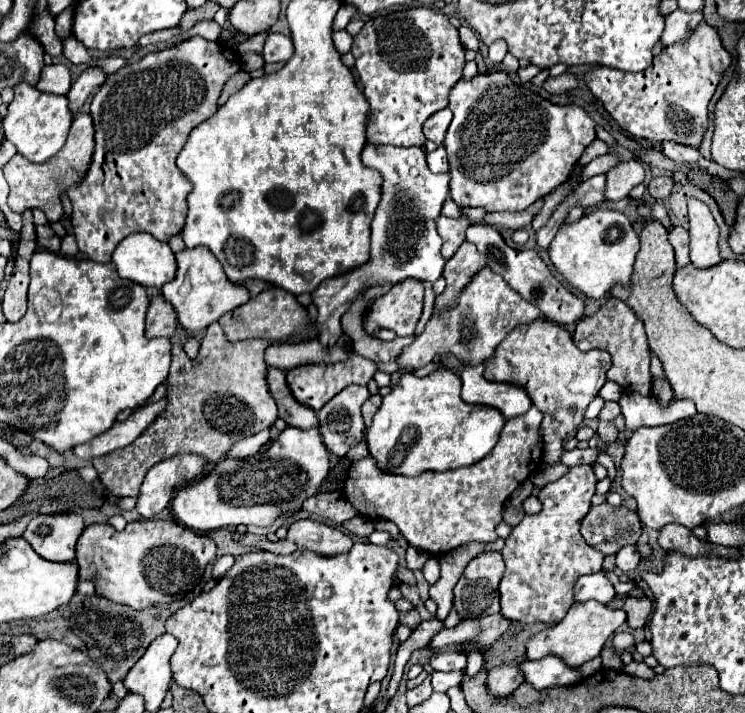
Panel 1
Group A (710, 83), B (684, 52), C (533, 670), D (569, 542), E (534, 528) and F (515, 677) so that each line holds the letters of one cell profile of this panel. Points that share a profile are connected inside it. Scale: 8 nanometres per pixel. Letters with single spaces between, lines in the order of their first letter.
A B
C
D E
F

